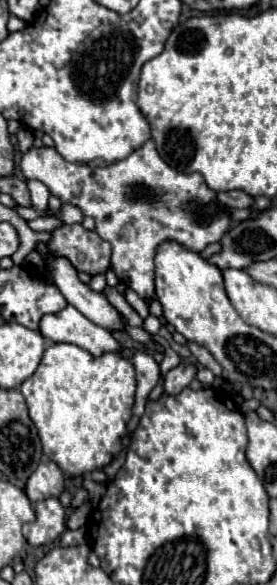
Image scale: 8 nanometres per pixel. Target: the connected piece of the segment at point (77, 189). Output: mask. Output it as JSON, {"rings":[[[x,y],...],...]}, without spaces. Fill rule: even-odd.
{"rings":[[[146,141],[140,149],[136,149],[130,157],[110,165],[110,167],[90,167],[82,163],[68,163],[58,155],[56,149],[50,147],[32,147],[24,153],[20,161],[20,169],[26,179],[42,181],[52,195],[56,195],[62,203],[72,203],[82,209],[84,215],[94,217],[96,233],[112,243],[112,269],[118,279],[128,279],[128,287],[136,291],[142,299],[154,297],[154,251],[166,241],[174,239],[192,251],[204,251],[206,245],[220,241],[230,227],[230,211],[226,211],[218,199],[216,191],[212,191],[200,173],[178,173],[170,165],[162,161],[158,155],[154,141]]]}

